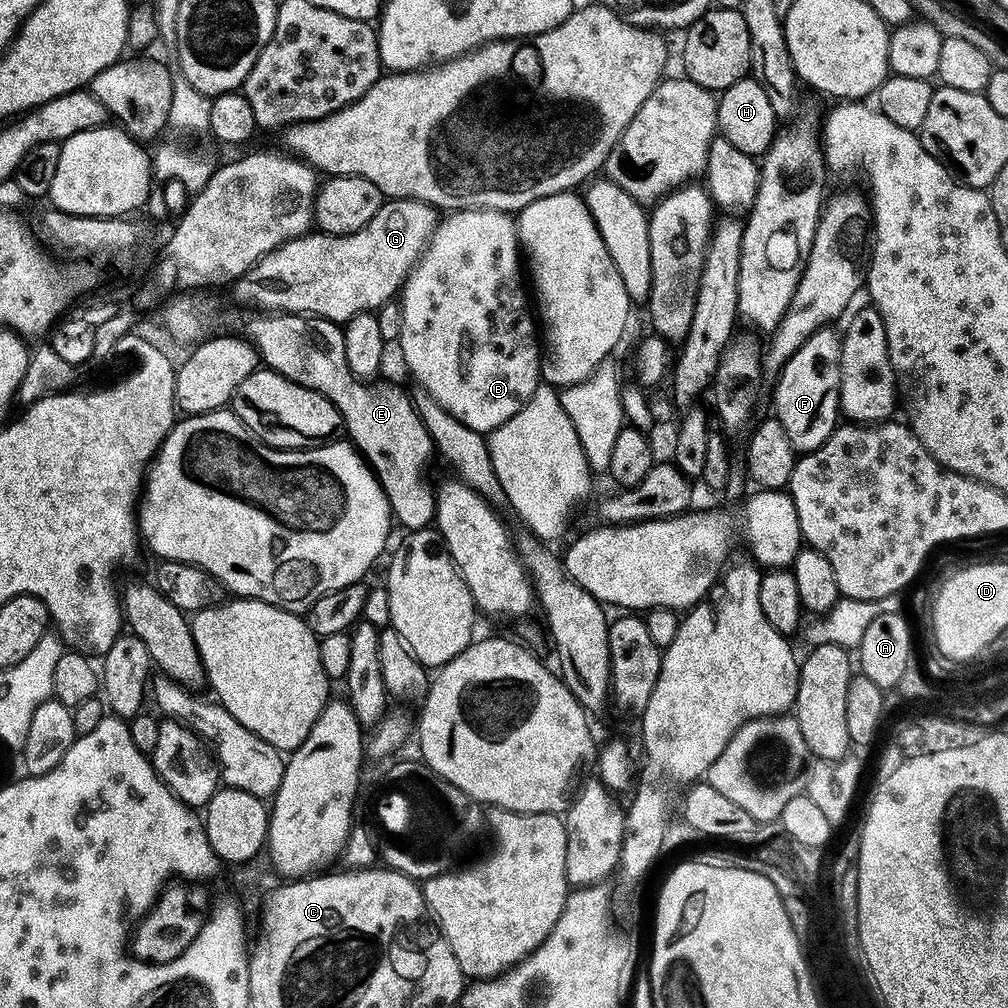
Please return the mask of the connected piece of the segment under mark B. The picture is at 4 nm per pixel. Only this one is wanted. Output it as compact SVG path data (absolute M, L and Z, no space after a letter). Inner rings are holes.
M485 208L483 210L476 210L471 213L472 220L444 220L439 221L438 227L435 232L432 233L431 241L424 253L421 256L419 263L415 264L412 267L412 272L404 280L404 286L400 289L398 293L398 303L401 310L401 332L398 339L398 347L400 346L400 352L404 355L404 364L406 367L412 371L412 376L414 379L420 383L419 387L425 392L429 392L430 395L444 407L447 412L454 414L454 418L458 418L458 422L462 422L466 426L470 426L470 430L475 432L483 432L485 434L491 434L495 428L505 424L510 418L514 418L514 414L518 414L518 410L522 410L522 406L528 401L530 397L534 394L534 390L542 382L542 344L538 339L538 324L534 319L533 313L532 316L528 313L528 300L530 304L530 296L524 293L524 284L526 288L526 280L520 277L520 268L522 272L522 249L520 247L520 238L518 235L518 224L515 219L507 212L497 212L495 208Z

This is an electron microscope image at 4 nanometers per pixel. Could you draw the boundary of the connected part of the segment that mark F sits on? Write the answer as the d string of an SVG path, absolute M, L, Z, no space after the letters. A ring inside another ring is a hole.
M825 326L814 334L810 334L810 338L804 345L784 364L778 376L780 382L776 386L776 397L772 400L773 406L776 407L774 418L786 430L786 436L790 438L792 447L800 454L813 452L823 446L842 420L840 410L840 383L842 382L840 343L842 336L834 329L835 327Z

